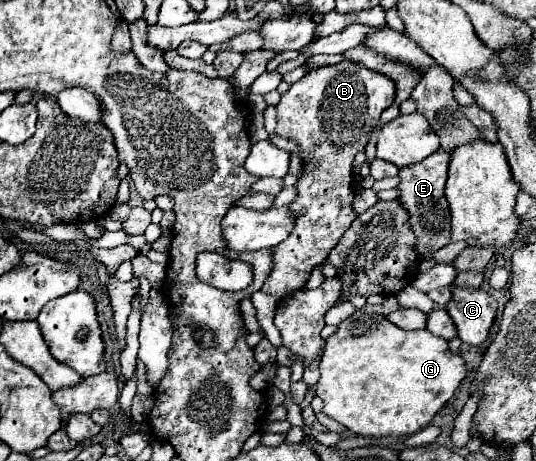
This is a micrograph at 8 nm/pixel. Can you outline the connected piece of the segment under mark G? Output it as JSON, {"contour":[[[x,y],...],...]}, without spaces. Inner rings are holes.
{"contour":[[[356,310],[348,320],[344,320],[340,326],[338,326],[338,332],[334,336],[328,338],[328,344],[326,344],[326,350],[324,350],[324,358],[320,362],[320,380],[318,380],[318,388],[316,388],[316,394],[322,398],[324,402],[324,414],[340,424],[344,424],[350,432],[358,434],[358,436],[372,436],[372,438],[382,438],[382,436],[408,436],[408,434],[414,434],[418,430],[422,430],[434,416],[436,412],[454,396],[458,384],[464,380],[466,376],[466,362],[460,354],[454,354],[450,352],[448,348],[448,342],[442,340],[440,336],[434,336],[430,334],[428,330],[416,330],[416,332],[406,332],[406,330],[400,330],[396,328],[394,324],[390,324],[386,320],[386,316],[380,316],[380,314],[364,314],[360,310]]]}

